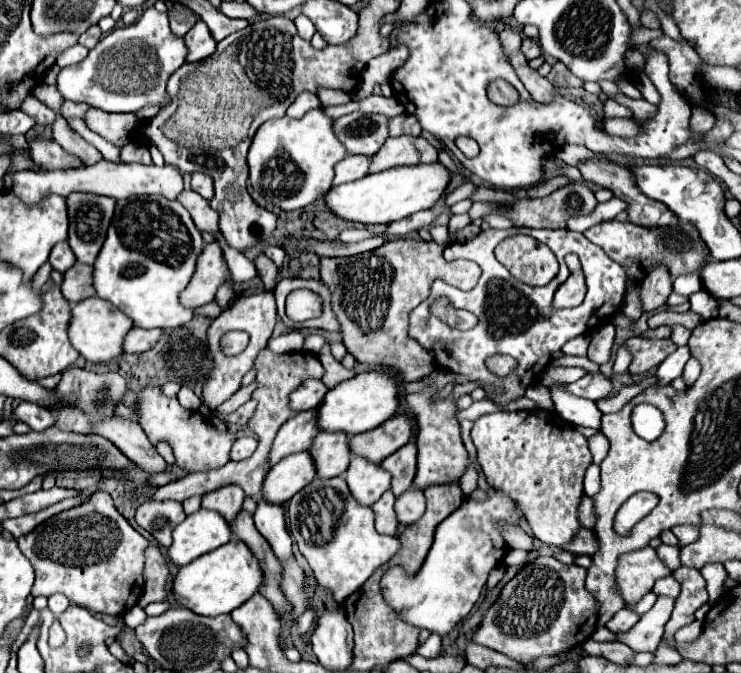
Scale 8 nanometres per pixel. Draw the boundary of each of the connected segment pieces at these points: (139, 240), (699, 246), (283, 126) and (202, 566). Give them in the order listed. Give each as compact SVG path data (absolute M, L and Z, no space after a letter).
M155 195L119 199L107 239L93 265L95 291L131 317L137 327L181 327L193 319L195 309L183 307L179 295L189 285L203 249L201 231L177 199Z
M613 219L587 229L585 235L591 243L599 245L607 257L623 265L627 271L627 279L633 283L639 283L655 263L665 263L673 277L681 275L683 271L699 269L699 265L705 263L707 253L705 243L701 241L695 227L691 227L691 223L681 223L681 227L675 229L645 229L633 223L621 223Z
M321 107L307 111L301 119L279 117L265 121L249 147L249 181L267 201L283 211L303 209L327 195L333 187L335 165L347 155L347 149L333 131L333 119Z
M231 539L231 543L225 543L223 547L219 547L219 551L211 551L195 559L187 567L181 567L173 581L173 595L183 607L195 611L197 615L215 617L221 613L231 613L233 609L243 605L259 591L261 583L263 569L259 559L243 541Z

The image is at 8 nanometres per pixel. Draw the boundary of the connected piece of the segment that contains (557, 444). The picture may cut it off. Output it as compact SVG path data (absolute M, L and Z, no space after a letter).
M533 409L533 411L515 411L515 413L489 413L481 415L471 429L471 439L477 447L477 461L487 477L487 483L491 487L503 489L519 507L523 507L523 513L527 515L529 527L545 545L563 547L571 543L581 529L579 521L579 505L585 497L583 489L583 477L587 467L593 463L587 437L581 435L575 425L561 419L557 411L545 411L545 409Z

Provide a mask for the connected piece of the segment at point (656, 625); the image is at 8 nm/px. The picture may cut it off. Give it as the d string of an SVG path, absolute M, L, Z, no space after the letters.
M659 597L649 613L627 633L615 633L615 641L629 645L633 651L655 651L663 637L665 625L673 611L673 599Z

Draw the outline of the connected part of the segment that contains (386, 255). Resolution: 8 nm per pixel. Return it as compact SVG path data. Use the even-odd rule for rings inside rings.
M393 239L375 251L361 253L355 257L319 257L321 281L331 291L331 309L341 325L341 337L347 351L359 361L369 365L383 365L397 371L405 381L419 381L435 371L437 363L433 353L409 337L409 313L429 295L433 279L443 279L459 289L471 289L479 281L479 267L471 261L445 261L441 245L435 241L415 241L415 239Z

